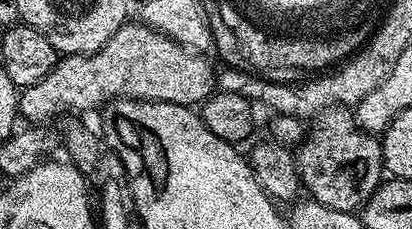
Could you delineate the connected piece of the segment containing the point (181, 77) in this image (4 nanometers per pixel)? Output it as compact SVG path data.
M140 20L126 21L103 48L93 54L66 54L43 80L24 87L19 94L20 117L29 124L45 124L55 114L96 111L118 98L196 107L214 93L215 69L203 55L192 54L189 48Z

